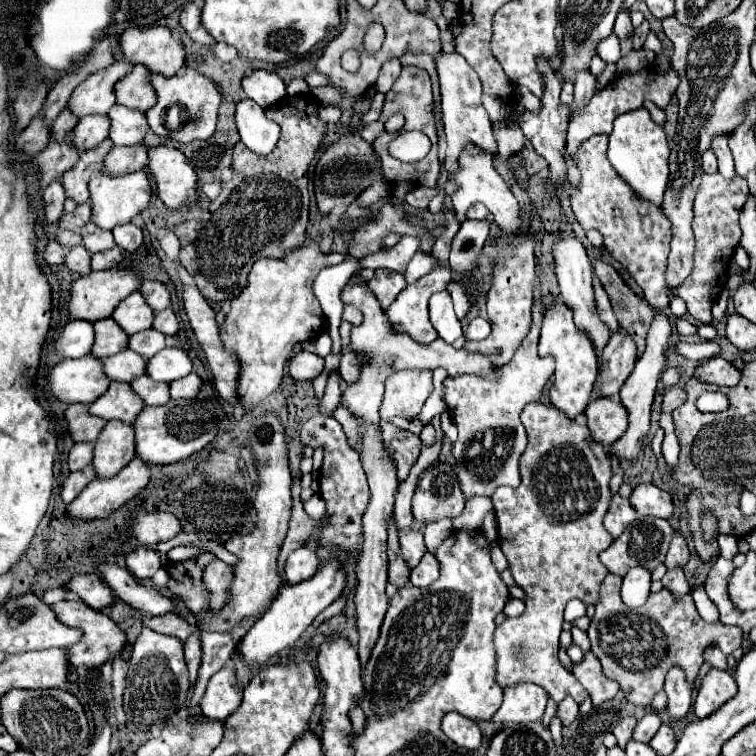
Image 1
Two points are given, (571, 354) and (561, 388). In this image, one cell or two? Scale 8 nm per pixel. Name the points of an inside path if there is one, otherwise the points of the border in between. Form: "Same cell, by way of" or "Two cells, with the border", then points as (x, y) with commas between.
Same cell, by way of (574, 370)

